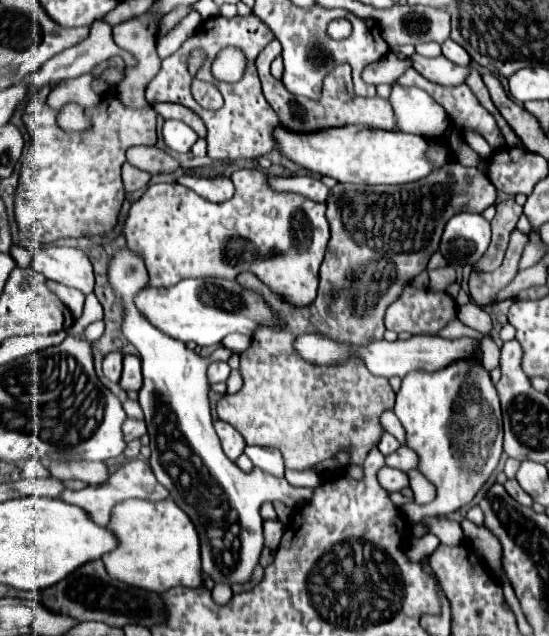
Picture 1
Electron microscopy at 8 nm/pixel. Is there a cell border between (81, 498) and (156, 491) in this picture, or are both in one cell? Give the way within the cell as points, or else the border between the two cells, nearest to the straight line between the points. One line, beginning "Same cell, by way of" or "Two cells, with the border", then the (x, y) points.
Same cell, by way of (105, 498)

